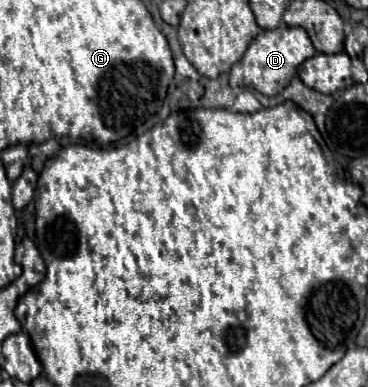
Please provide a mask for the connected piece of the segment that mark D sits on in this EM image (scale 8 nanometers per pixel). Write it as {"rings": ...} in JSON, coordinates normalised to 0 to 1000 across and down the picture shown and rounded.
{"rings":[[[777,67],[777,72],[750,72],[750,78],[707,78],[707,88],[674,119],[663,150],[630,171],[625,222],[630,227],[685,222],[701,238],[712,238],[717,248],[750,248],[783,222],[788,202],[804,191],[804,176],[853,140],[859,129],[837,88],[826,83],[826,72]]]}

